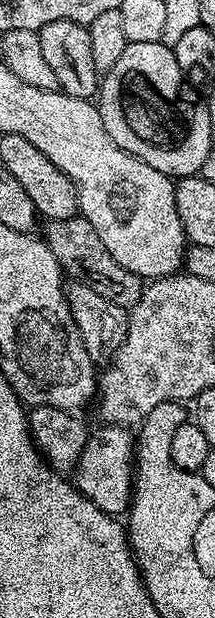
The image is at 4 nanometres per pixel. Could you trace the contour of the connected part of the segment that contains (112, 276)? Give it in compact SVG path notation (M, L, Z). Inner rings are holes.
M78 214L62 220L50 220L44 226L46 227L45 232L43 231L44 242L51 250L51 254L55 254L66 277L83 286L91 286L95 294L107 298L107 302L115 302L115 306L120 308L128 310L139 302L143 287L142 277L131 274L131 270L119 266L119 262L115 262L115 258L107 254L107 246L99 242L95 226L91 226L91 222L87 222L84 216Z

